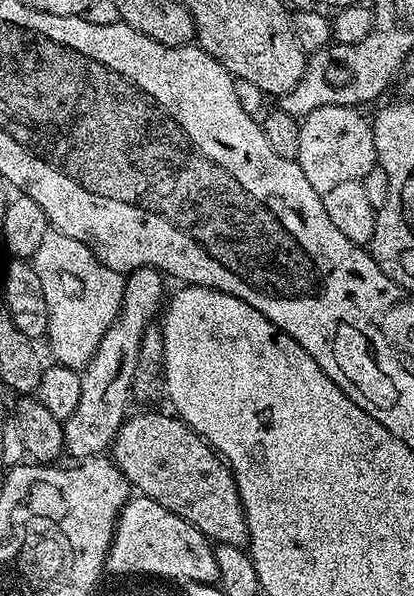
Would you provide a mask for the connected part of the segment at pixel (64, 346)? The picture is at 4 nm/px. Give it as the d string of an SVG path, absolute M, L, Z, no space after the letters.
M50 231L40 243L32 264L48 303L50 322L45 340L50 341L51 358L59 365L81 370L121 311L126 277L103 265L87 245L57 231Z

